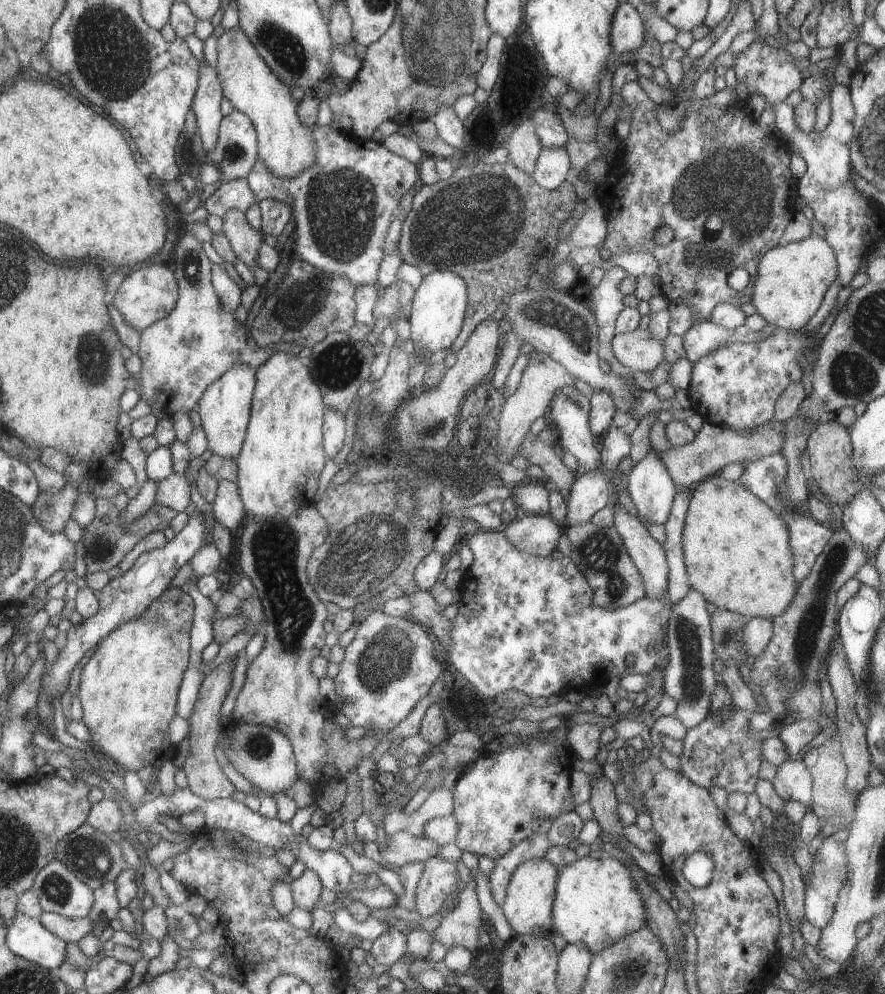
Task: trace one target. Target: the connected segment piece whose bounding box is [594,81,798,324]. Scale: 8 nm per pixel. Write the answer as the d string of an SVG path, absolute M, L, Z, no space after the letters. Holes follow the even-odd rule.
M638 81L627 82L622 86L620 92L632 111L631 131L626 140L621 140L619 156L610 167L608 176L600 184L596 183L597 187L595 188L594 196L602 203L603 209L607 214L607 233L603 244L599 246L599 251L602 248L610 250L610 254L612 254L610 258L624 253L648 253L654 256L659 264L658 272L654 277L660 281L662 286L661 292L670 301L680 300L688 306L693 306L695 308L695 316L693 317L695 324L702 321L710 321L712 311L718 303L730 303L735 307L740 307L745 302L752 302L752 286L755 279L758 278L760 259L768 250L780 244L780 238L782 238L786 226L790 224L797 212L795 202L798 179L790 171L790 157L793 153L789 144L780 137L774 139L768 137L758 122L752 120L750 114L738 106L731 105L734 108L718 105L706 106L704 103L693 104L692 101L685 108L684 118L680 121L680 126L674 132L664 135L664 132L658 126L658 122L653 126L650 125L648 112L650 112L652 100L650 100L644 89L640 87ZM708 121L712 121L717 126L717 133L714 139L708 139L701 131L701 128ZM660 226L670 226L675 232L674 239L667 246L660 246L653 240L653 230ZM736 268L745 268L749 272L749 285L740 291L732 289L728 285L728 276Z

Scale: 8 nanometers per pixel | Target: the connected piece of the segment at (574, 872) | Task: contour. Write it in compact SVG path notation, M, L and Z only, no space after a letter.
M594 853L585 856L579 861L573 862L568 866L559 868L559 878L557 879L557 889L555 890L555 899L553 904L553 932L556 932L558 935L560 935L567 942L567 944L585 944L588 947L588 950L591 952L592 956L594 956L597 955L601 950L604 950L607 946L621 941L626 935L632 934L635 931L639 931L646 926L647 912L641 892L638 890L636 881L634 880L632 873L625 864L619 862L617 859L610 857L610 855L608 854L602 855Z

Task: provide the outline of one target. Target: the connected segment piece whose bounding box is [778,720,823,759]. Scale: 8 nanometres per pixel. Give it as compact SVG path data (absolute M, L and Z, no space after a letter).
M803 720L785 722L779 732L780 740L783 740L787 750L787 756L791 759L798 758L802 748L823 730L816 721Z

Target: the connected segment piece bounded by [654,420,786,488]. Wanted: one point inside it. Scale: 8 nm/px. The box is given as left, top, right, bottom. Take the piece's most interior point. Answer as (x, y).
(714, 447)

